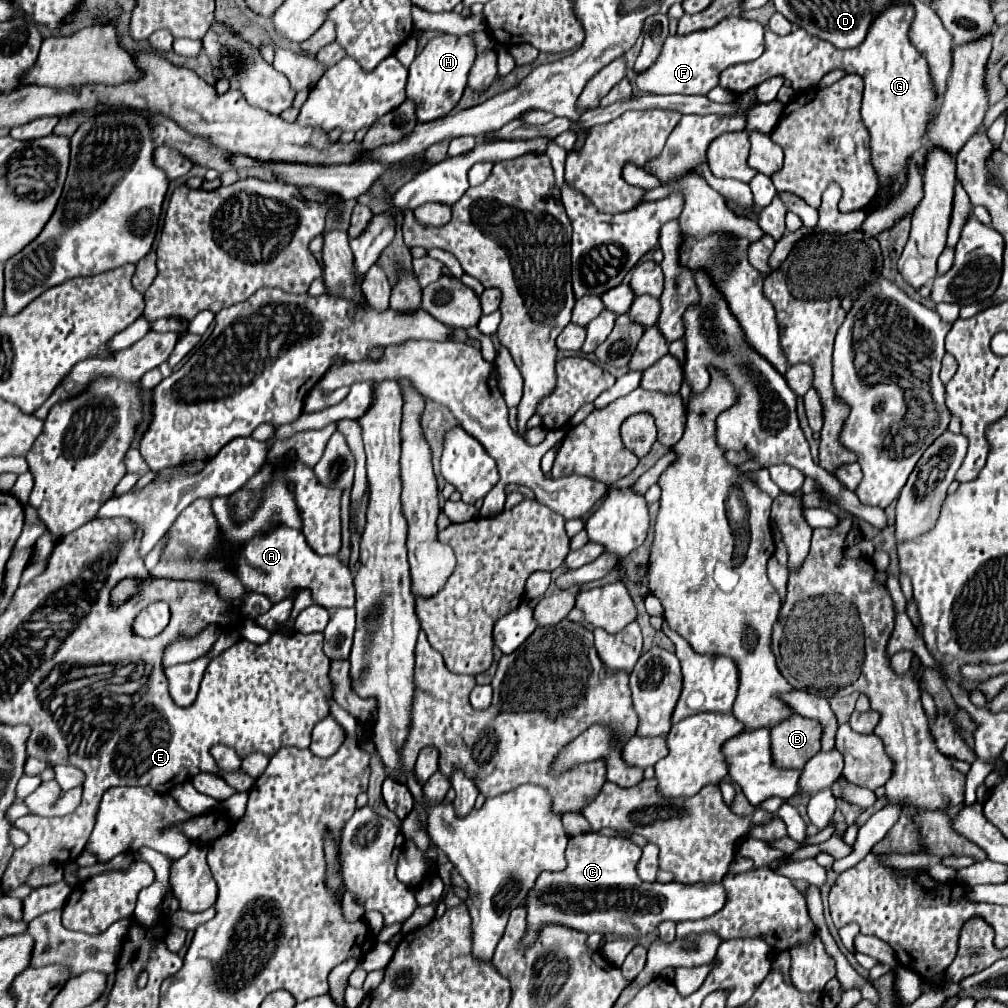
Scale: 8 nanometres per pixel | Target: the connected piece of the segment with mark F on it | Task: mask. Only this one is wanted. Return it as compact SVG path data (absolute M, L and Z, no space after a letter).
M729 16L717 26L693 32L689 36L669 36L661 50L659 60L635 76L641 92L647 94L685 94L705 96L709 90L719 86L719 74L735 64L757 60L763 54L765 26L757 20L745 20L743 16Z

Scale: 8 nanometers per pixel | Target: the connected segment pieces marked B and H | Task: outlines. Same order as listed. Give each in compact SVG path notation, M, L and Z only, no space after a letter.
M799 714L783 720L771 730L775 764L781 768L803 768L821 750L823 726Z
M439 34L427 42L427 46L415 56L413 64L409 66L409 82L407 82L407 98L415 100L417 118L419 122L431 122L443 118L447 112L463 96L467 86L467 74L473 66L477 52L475 40L471 34L453 36L453 34Z

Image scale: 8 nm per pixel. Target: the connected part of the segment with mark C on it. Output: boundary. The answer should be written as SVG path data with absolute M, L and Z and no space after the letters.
M585 832L585 834L569 838L565 856L567 856L567 868L563 872L541 872L533 892L529 892L529 896L525 898L527 920L529 920L529 932L525 936L527 944L531 944L537 938L537 930L543 924L565 924L565 926L577 928L585 934L601 932L605 936L609 936L609 934L645 936L649 932L653 932L659 926L659 922L663 922L663 920L681 922L681 920L705 918L705 916L719 912L727 902L727 892L725 892L723 884L685 886L679 882L671 882L671 884L643 882L637 874L637 862L641 858L641 848L627 838L609 838L609 836L601 836L597 832Z

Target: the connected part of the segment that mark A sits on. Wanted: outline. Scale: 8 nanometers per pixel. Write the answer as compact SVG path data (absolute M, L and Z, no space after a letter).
M277 526L267 536L253 538L245 548L235 552L235 564L247 592L265 594L275 604L289 596L297 596L305 588L311 592L313 602L327 610L355 604L351 568L341 564L337 556L317 556L305 544L299 530Z

